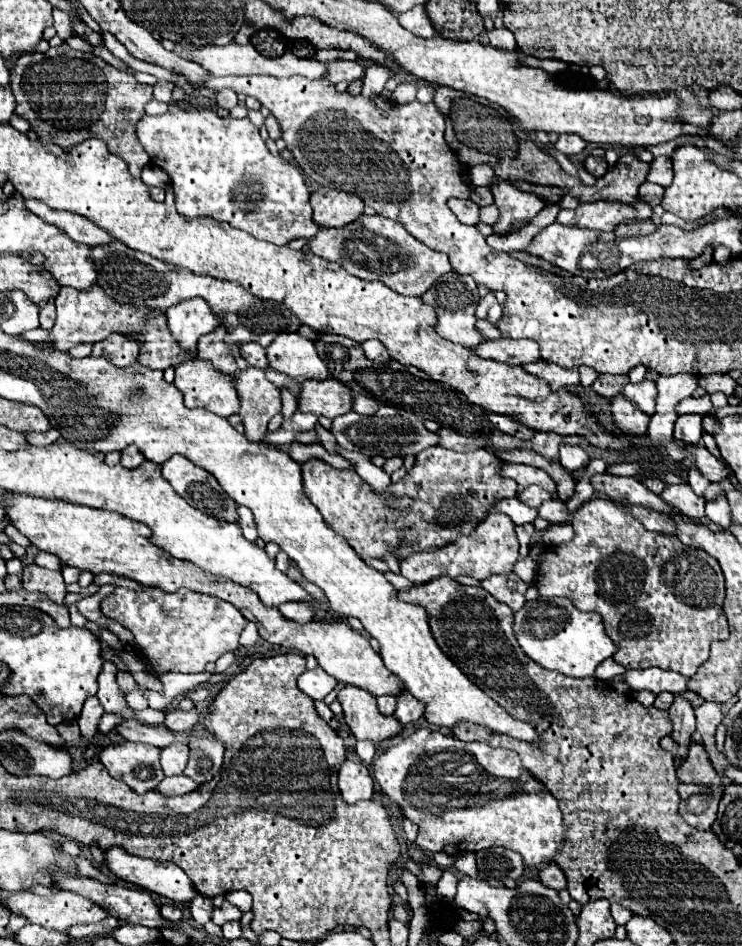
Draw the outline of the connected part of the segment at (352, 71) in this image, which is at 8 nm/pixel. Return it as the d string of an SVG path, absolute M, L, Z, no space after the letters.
M329 61L327 63L327 79L331 83L339 83L339 81L351 83L363 77L365 77L365 69L359 63L351 63L351 61Z

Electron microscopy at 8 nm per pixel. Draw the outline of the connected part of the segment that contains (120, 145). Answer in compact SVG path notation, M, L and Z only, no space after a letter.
M67 43L61 47L49 49L47 53L23 53L15 69L11 71L13 77L13 95L17 99L17 109L15 113L31 123L31 129L39 135L41 141L45 143L55 143L63 149L73 147L75 143L81 143L85 139L97 137L103 139L109 147L109 151L117 151L117 155L129 165L129 171L133 177L139 177L141 169L149 163L149 155L141 147L135 135L135 125L137 121L145 115L143 107L147 101L153 99L153 87L139 83L133 73L127 71L117 71L103 59L95 57L89 51L75 51Z

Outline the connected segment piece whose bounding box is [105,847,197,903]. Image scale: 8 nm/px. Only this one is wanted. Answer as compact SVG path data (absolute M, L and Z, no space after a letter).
M111 847L105 851L105 861L107 861L107 867L109 871L121 879L121 881L127 881L127 883L133 883L141 889L147 889L151 893L157 893L157 895L163 895L171 901L177 901L177 903L189 903L197 891L191 883L191 879L185 875L183 869L179 869L177 865L173 863L165 863L165 861L153 861L153 859L143 859L143 857L137 857L137 855L129 855L125 849L121 847Z

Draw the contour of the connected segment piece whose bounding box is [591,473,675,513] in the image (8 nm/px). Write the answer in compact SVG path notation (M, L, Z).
M593 475L591 485L599 493L607 493L607 497L615 503L623 505L643 505L661 513L673 513L675 509L667 505L659 495L649 491L643 483L635 481L633 477L615 477L615 475Z

